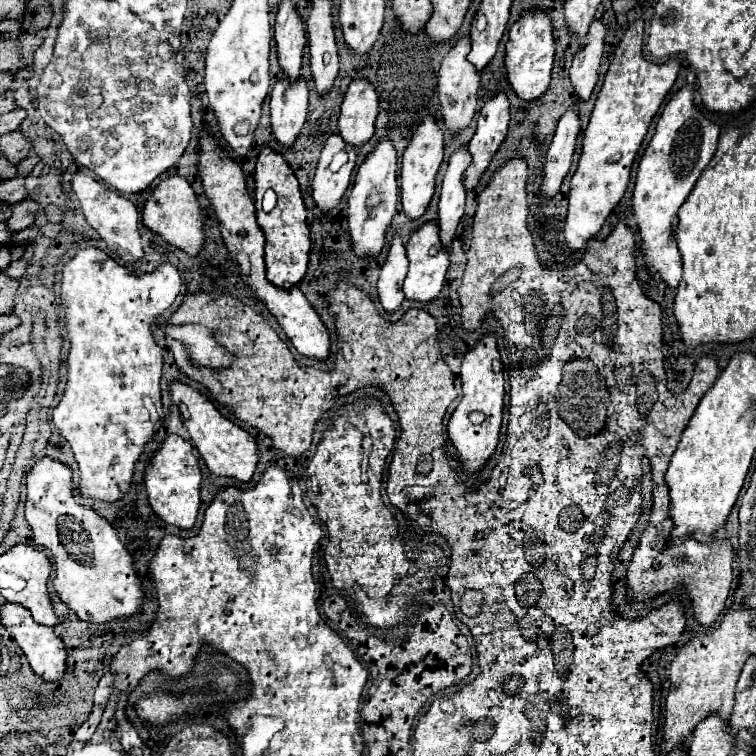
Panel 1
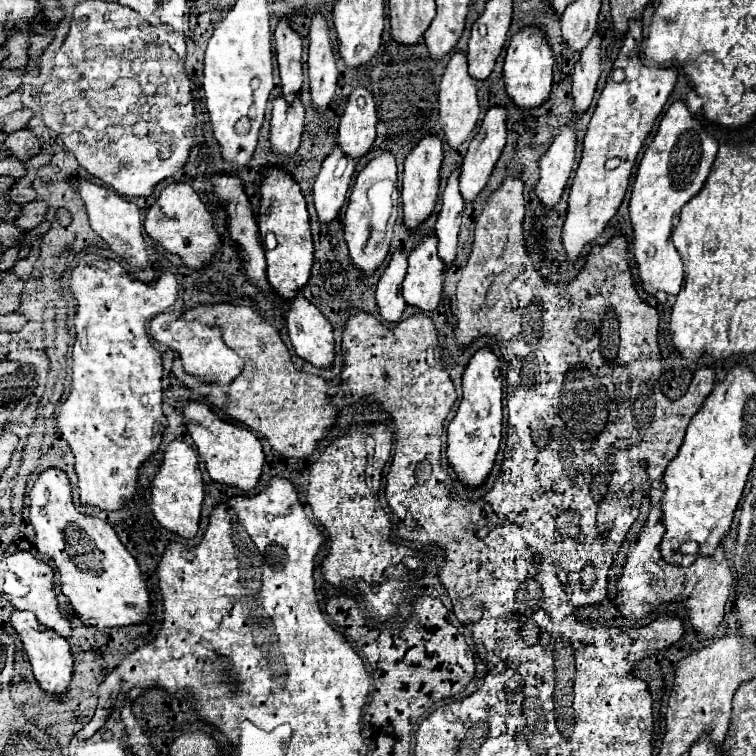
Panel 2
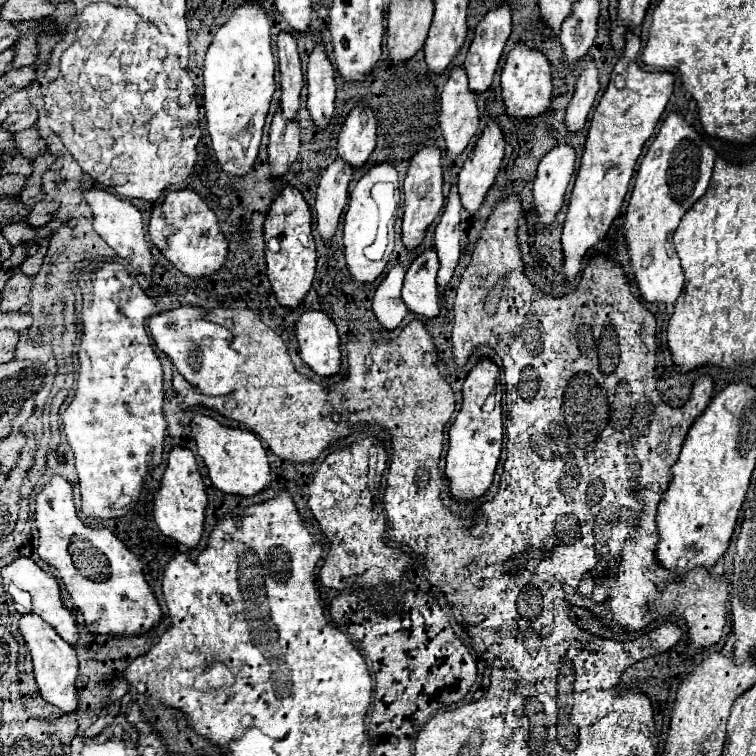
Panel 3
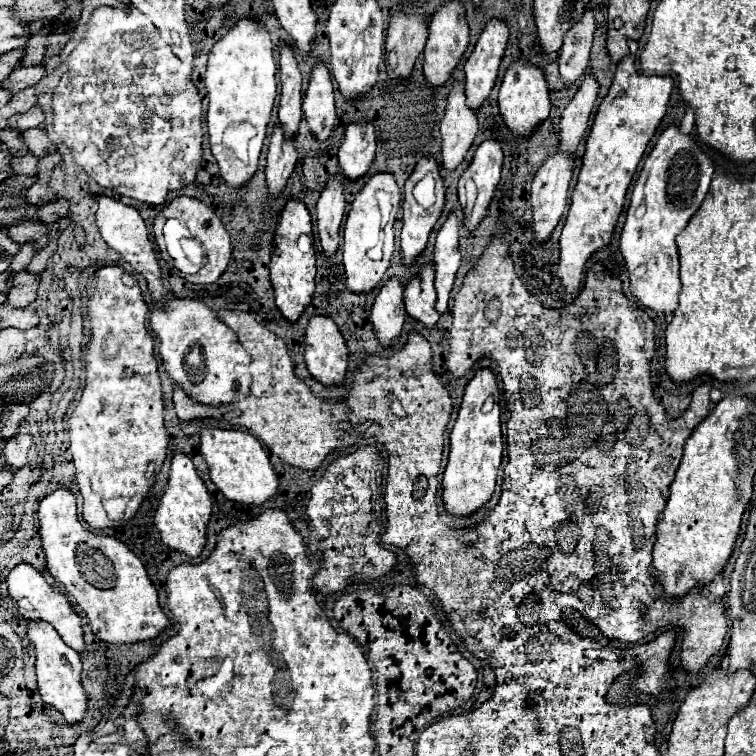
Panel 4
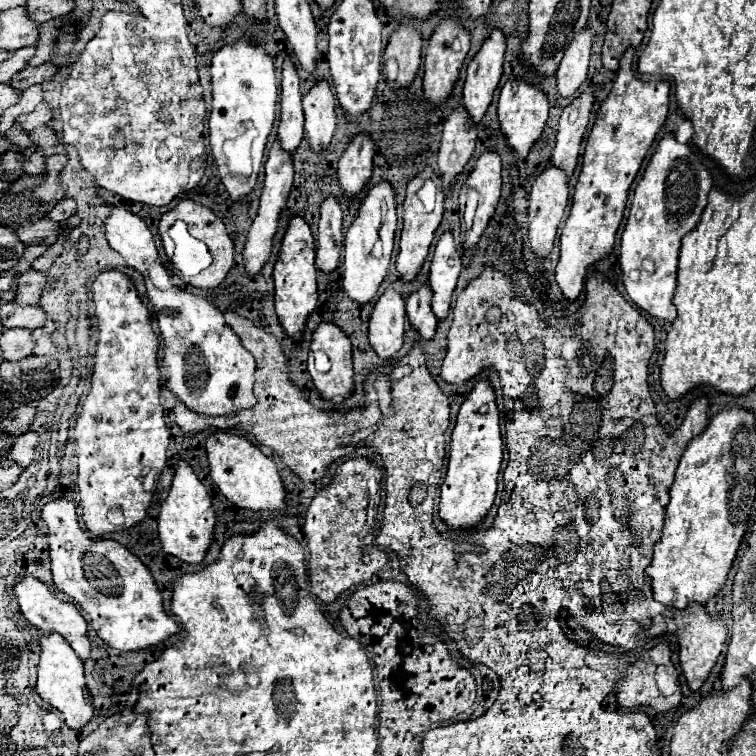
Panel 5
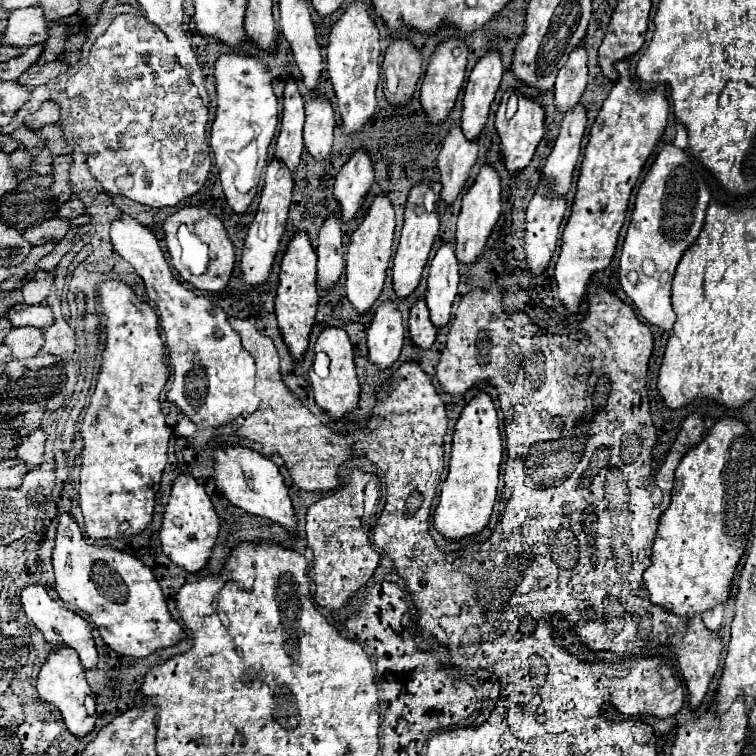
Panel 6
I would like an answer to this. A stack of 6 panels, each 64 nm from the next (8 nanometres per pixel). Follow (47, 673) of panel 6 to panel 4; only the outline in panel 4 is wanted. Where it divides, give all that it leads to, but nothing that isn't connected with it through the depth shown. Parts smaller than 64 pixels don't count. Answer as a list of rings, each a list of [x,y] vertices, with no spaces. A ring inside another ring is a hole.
[[[28,622],[28,636],[32,640],[32,644],[36,646],[36,676],[38,676],[38,692],[42,696],[42,700],[50,706],[54,706],[56,710],[62,712],[62,716],[66,718],[68,724],[78,724],[84,720],[86,710],[88,710],[88,694],[82,688],[82,660],[80,654],[76,650],[72,650],[62,638],[60,634],[44,622]]]

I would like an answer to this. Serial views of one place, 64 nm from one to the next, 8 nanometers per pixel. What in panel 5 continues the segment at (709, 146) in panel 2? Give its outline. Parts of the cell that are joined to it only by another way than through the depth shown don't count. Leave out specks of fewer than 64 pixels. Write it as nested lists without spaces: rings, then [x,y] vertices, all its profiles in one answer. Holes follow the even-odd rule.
[[[672,134],[664,136],[658,142],[656,152],[652,154],[642,180],[634,190],[634,200],[628,216],[628,224],[622,232],[622,246],[620,246],[620,268],[622,268],[622,282],[630,296],[630,300],[660,322],[674,322],[676,306],[672,304],[672,294],[676,290],[676,268],[678,268],[678,252],[682,238],[696,228],[700,216],[708,202],[708,192],[712,188],[712,178],[708,168],[702,162],[702,156],[692,150],[690,144],[680,144]]]

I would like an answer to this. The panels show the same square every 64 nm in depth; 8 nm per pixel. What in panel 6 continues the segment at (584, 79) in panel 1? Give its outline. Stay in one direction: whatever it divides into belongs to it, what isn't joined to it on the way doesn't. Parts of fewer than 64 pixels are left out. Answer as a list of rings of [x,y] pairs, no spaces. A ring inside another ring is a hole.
[[[580,104],[576,112],[568,112],[568,116],[562,118],[558,140],[542,168],[542,178],[550,182],[552,196],[566,196],[570,190],[572,172],[580,156],[584,128],[586,128],[586,110]]]

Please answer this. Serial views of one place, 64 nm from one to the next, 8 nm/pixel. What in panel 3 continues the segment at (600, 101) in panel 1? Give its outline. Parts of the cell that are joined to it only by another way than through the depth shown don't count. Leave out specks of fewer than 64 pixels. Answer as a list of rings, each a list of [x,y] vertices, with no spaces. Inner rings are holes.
[[[628,34],[626,50],[630,52],[624,50],[620,62],[616,64],[616,74],[624,76],[624,68],[628,70],[626,86],[618,90],[614,82],[610,82],[590,122],[590,130],[582,154],[582,166],[576,174],[576,184],[570,196],[568,214],[562,228],[564,276],[568,282],[576,280],[576,276],[580,274],[582,258],[592,246],[596,246],[606,238],[614,218],[620,214],[636,162],[644,150],[644,144],[654,134],[654,128],[674,90],[674,74],[646,72],[638,66],[636,58],[630,60],[632,52],[638,52],[638,48],[640,48],[640,38],[636,34]]]

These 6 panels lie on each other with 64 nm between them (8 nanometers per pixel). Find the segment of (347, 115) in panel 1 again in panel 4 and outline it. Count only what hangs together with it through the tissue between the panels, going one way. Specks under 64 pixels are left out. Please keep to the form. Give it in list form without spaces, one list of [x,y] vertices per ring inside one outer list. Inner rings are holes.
[[[372,122],[350,124],[346,128],[344,142],[338,150],[340,172],[350,182],[362,178],[374,160],[374,148],[376,148],[376,136],[374,136]]]

